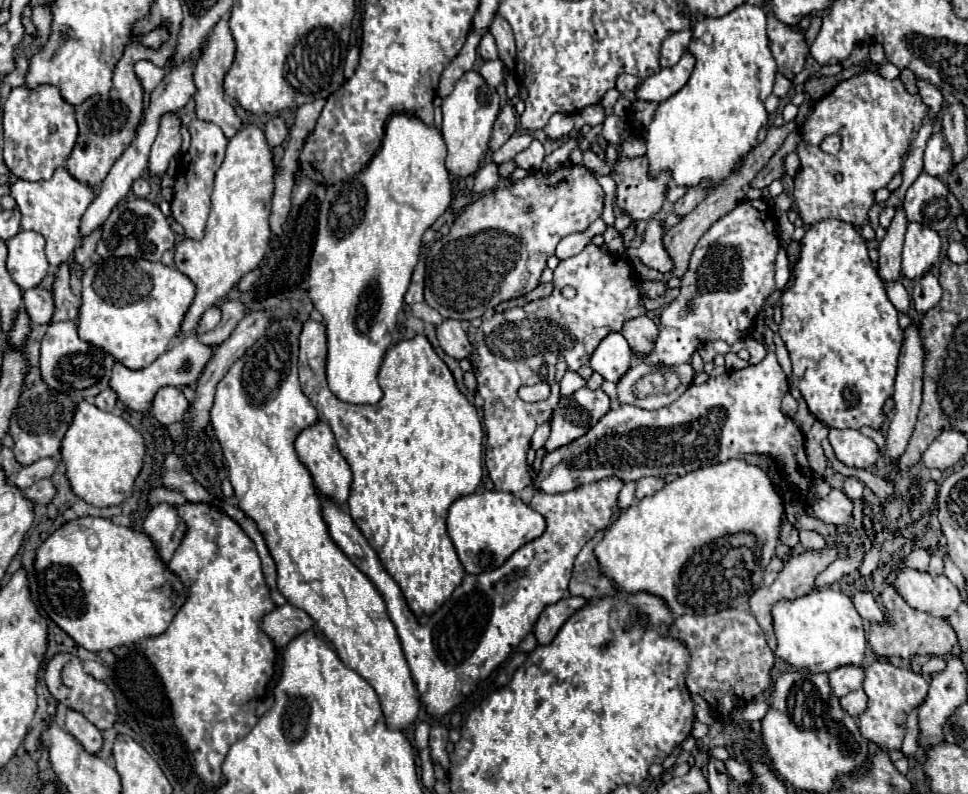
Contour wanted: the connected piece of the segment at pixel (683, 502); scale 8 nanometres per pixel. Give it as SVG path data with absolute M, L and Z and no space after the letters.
M732 458L732 460L726 460L726 462L720 462L720 464L714 464L714 466L704 466L704 468L698 468L694 472L688 472L684 476L678 476L676 480L666 484L658 494L654 494L650 498L642 498L636 504L632 504L630 508L626 508L620 514L620 518L606 528L602 542L596 546L594 552L596 552L598 560L600 560L602 572L606 576L610 576L622 590L626 590L630 594L632 592L650 592L654 596L662 596L676 616L682 616L682 614L714 614L714 612L726 610L726 608L744 608L744 606L748 606L748 598L750 598L750 594L754 594L762 586L764 570L770 564L770 560L772 560L772 556L776 552L776 546L780 542L778 536L780 536L782 518L784 518L782 498L780 498L780 494L778 494L778 490L774 486L774 482L768 478L768 472L762 470L760 466L748 464L746 460Z

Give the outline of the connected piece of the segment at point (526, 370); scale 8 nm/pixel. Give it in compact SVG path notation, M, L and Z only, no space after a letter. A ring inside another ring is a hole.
M586 246L580 254L562 260L554 270L552 284L554 290L550 296L486 318L472 342L470 362L478 380L476 390L484 398L484 426L488 424L484 462L496 490L510 494L518 494L532 484L526 470L526 452L536 426L550 420L552 410L560 400L558 384L554 380L558 358L562 356L570 370L588 364L602 338L610 332L620 332L626 320L646 314L642 306L644 292L650 298L658 298L668 288L662 282L636 282L626 260L610 258L598 246ZM566 284L576 288L572 300L566 300L560 294L560 288ZM542 364L548 368L544 382L550 384L552 394L542 402L524 402L518 396L518 388L522 384L540 382Z

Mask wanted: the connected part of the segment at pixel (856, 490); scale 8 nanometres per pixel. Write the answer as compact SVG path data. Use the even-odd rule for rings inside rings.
M846 478L846 482L844 482L844 492L846 492L850 498L860 500L860 498L862 498L862 490L864 490L864 484L862 484L860 480L856 480L856 478Z

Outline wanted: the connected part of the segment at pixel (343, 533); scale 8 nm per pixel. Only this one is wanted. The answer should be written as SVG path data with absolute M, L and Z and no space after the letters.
M604 478L602 482L590 482L562 494L536 492L530 508L546 518L546 532L516 550L498 570L476 576L466 574L452 598L438 612L434 612L434 618L430 616L426 628L416 622L398 584L386 574L376 552L368 546L366 538L352 522L348 510L324 494L318 496L322 518L332 540L384 596L388 616L398 630L402 650L426 714L440 718L462 704L466 694L470 694L480 680L488 678L506 660L506 656L518 648L524 636L532 632L540 612L548 604L558 602L566 594L576 556L598 530L610 524L622 486L624 482L620 478Z

